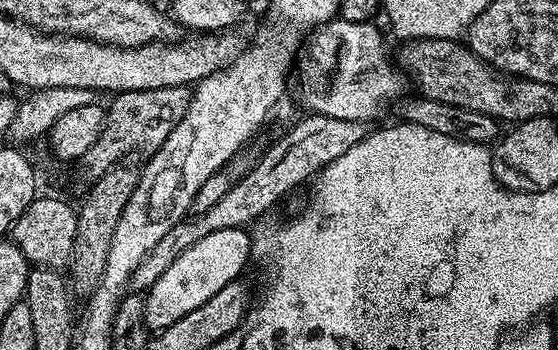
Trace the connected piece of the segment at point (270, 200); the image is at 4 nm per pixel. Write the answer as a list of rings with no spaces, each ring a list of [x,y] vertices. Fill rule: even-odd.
[[[306,114],[303,117],[303,120],[296,121],[267,150],[263,160],[261,157],[250,172],[244,174],[244,178],[234,183],[232,190],[228,190],[228,194],[224,194],[220,202],[208,206],[206,212],[194,212],[187,215],[185,220],[176,222],[176,226],[168,230],[168,234],[164,234],[164,238],[160,238],[160,242],[156,242],[156,246],[148,250],[148,254],[144,254],[140,266],[136,266],[130,279],[129,291],[131,293],[149,292],[156,278],[160,278],[160,274],[164,274],[164,270],[168,270],[168,266],[172,266],[172,262],[176,262],[176,258],[180,258],[180,254],[188,250],[188,246],[196,246],[200,238],[208,238],[208,234],[216,230],[245,229],[250,226],[246,224],[260,219],[277,200],[284,199],[293,188],[304,183],[306,179],[307,183],[317,176],[322,169],[336,162],[340,154],[348,154],[352,146],[364,142],[364,138],[372,131],[371,125],[367,122],[347,122],[344,118],[328,118],[322,114]]]

